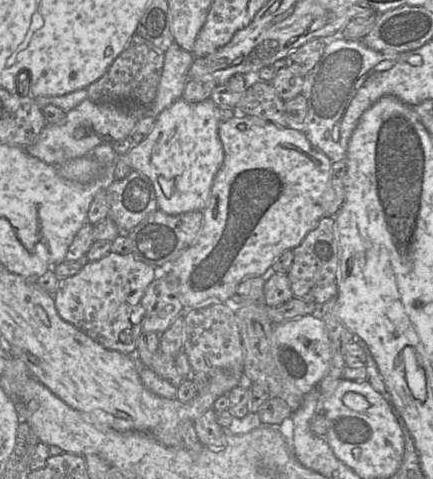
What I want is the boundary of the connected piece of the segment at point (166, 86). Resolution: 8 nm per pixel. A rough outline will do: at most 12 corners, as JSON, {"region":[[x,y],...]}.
{"region":[[173,42],[164,54],[157,95],[156,118],[181,98],[194,56]]}

